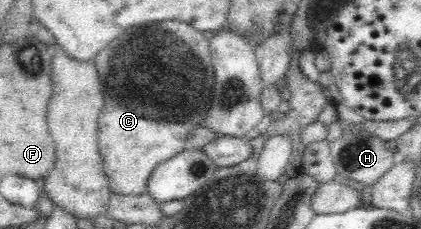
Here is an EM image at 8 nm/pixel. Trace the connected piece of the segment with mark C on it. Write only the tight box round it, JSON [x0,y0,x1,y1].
[95,21,215,195]

